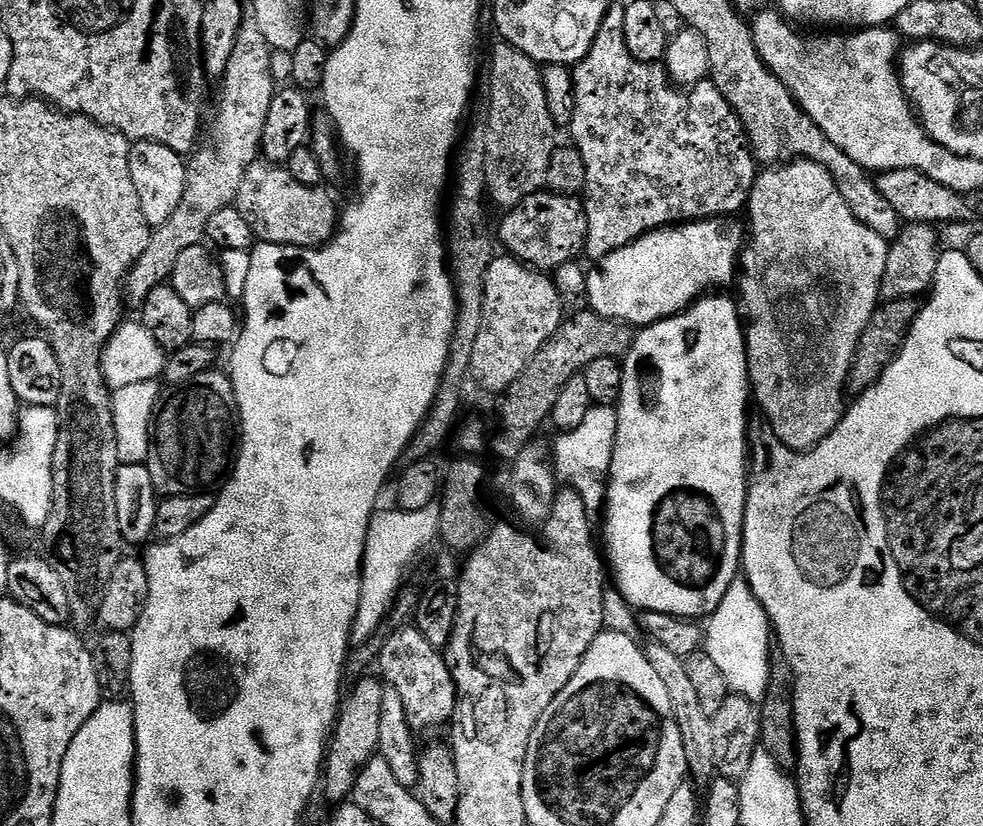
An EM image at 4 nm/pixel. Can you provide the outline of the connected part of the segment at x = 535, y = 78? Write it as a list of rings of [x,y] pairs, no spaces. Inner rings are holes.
[[[527,58],[508,60],[492,68],[492,97],[486,111],[487,195],[503,210],[511,210],[546,185],[546,170],[556,152],[558,126],[546,106],[541,69]]]

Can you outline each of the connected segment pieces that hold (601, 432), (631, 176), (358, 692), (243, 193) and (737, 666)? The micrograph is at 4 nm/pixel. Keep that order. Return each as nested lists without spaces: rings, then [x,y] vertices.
[[[594,406],[586,414],[582,426],[557,435],[556,445],[551,445],[550,455],[557,477],[569,489],[580,493],[589,510],[603,505],[606,500],[606,481],[612,465],[614,438],[616,437],[616,409],[612,406]]]
[[[609,3],[608,12],[602,18],[602,26],[598,26],[598,34],[579,64],[575,65],[572,72],[572,81],[576,87],[576,101],[574,102],[574,118],[570,125],[572,131],[571,143],[582,154],[582,162],[586,162],[586,182],[584,183],[583,206],[588,219],[588,237],[584,243],[583,251],[588,252],[592,262],[599,262],[610,255],[614,250],[634,242],[639,236],[647,232],[657,232],[659,228],[667,228],[694,220],[710,220],[713,218],[732,218],[736,211],[743,209],[748,203],[748,196],[758,175],[758,163],[752,155],[748,139],[745,136],[742,122],[738,114],[731,108],[730,102],[719,92],[718,86],[710,79],[699,80],[687,90],[672,83],[663,67],[643,64],[630,54],[626,46],[626,18],[624,17],[624,4]]]
[[[379,679],[360,680],[352,693],[340,702],[340,715],[336,717],[336,727],[330,733],[326,745],[326,759],[322,769],[322,792],[331,802],[344,802],[351,797],[356,776],[364,763],[377,755],[379,744],[379,722],[381,720],[382,684]]]
[[[257,162],[246,170],[234,207],[250,224],[257,241],[265,244],[285,244],[287,248],[318,248],[327,244],[338,227],[338,204],[324,188],[311,188],[295,180],[284,166],[269,166]]]
[[[738,578],[730,584],[729,590],[719,606],[711,613],[708,622],[702,644],[704,654],[714,660],[723,671],[727,685],[741,690],[752,703],[761,703],[760,700],[765,696],[770,684],[772,627],[764,607],[758,602],[747,580]]]

